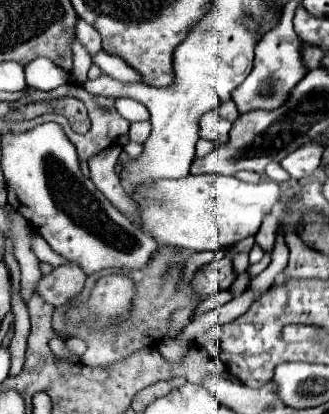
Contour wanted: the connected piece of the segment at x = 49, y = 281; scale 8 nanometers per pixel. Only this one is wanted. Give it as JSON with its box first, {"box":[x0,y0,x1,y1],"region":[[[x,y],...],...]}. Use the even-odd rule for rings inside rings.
{"box":[37,263,85,307],"region":[[[65,263],[57,269],[53,269],[51,275],[41,277],[37,283],[37,293],[45,297],[47,303],[53,307],[61,307],[69,303],[73,297],[77,297],[83,291],[85,285],[85,275],[75,267],[75,263]]]}

